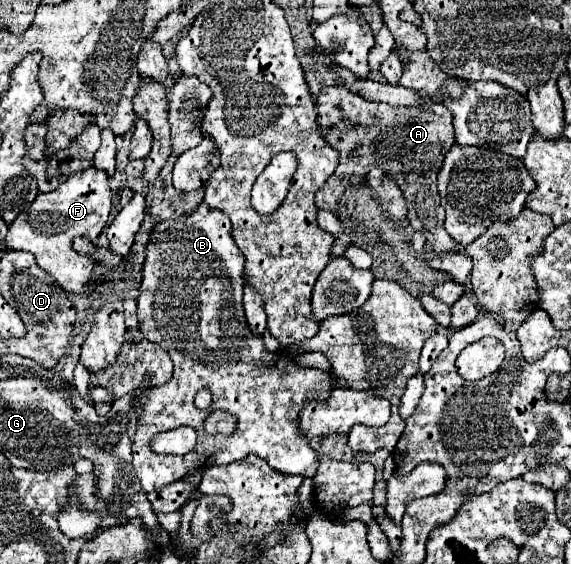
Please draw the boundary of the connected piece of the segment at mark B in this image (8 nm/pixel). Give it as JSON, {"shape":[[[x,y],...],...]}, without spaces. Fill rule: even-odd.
{"shape":[[[202,202],[202,206],[198,206],[194,214],[178,220],[166,220],[152,228],[152,234],[146,246],[146,262],[144,262],[142,282],[140,282],[138,322],[144,338],[159,342],[160,346],[172,356],[174,376],[164,386],[150,388],[142,396],[144,412],[140,416],[136,438],[132,444],[132,456],[134,456],[132,466],[136,476],[140,478],[144,492],[160,490],[162,486],[184,478],[194,468],[228,464],[232,460],[240,460],[250,454],[264,458],[280,474],[312,478],[316,472],[316,452],[308,446],[308,440],[298,434],[296,418],[298,418],[300,406],[304,406],[306,400],[328,398],[328,392],[332,390],[332,380],[328,372],[322,372],[316,368],[302,368],[288,354],[266,350],[262,336],[252,334],[246,322],[246,316],[242,310],[242,288],[244,288],[244,256],[232,238],[232,226],[226,214],[212,210]],[[236,310],[242,310],[240,314],[244,322],[236,320]],[[198,388],[208,388],[212,392],[212,406],[202,412],[194,408],[194,396]],[[216,410],[224,410],[236,416],[238,428],[232,434],[198,436],[196,448],[184,456],[154,454],[150,450],[148,444],[154,434],[162,430],[178,428],[178,426],[202,428],[206,418]]]}

